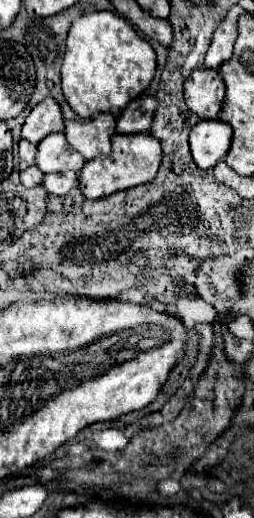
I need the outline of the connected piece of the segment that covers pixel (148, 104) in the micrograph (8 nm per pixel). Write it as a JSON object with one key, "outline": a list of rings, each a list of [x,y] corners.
{"outline":[[[137,97],[133,99],[117,117],[115,133],[145,133],[153,123],[153,111],[157,109],[155,97]]]}

